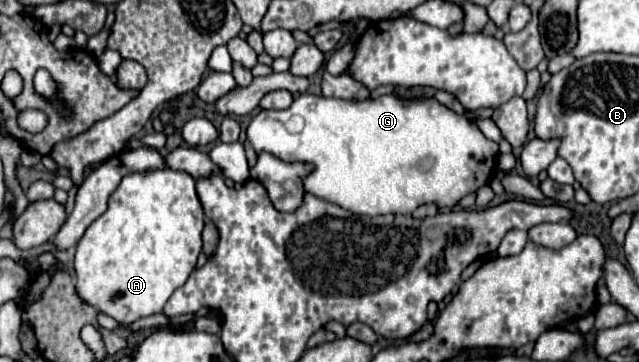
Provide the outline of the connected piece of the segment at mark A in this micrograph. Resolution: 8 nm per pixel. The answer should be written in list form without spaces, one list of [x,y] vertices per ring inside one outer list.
[[[170,167],[150,173],[132,173],[120,181],[118,189],[110,195],[106,213],[86,229],[76,245],[76,293],[84,303],[120,323],[162,313],[170,295],[186,283],[202,251],[200,233],[204,229],[204,213],[194,185],[196,181],[188,173],[172,171]]]

